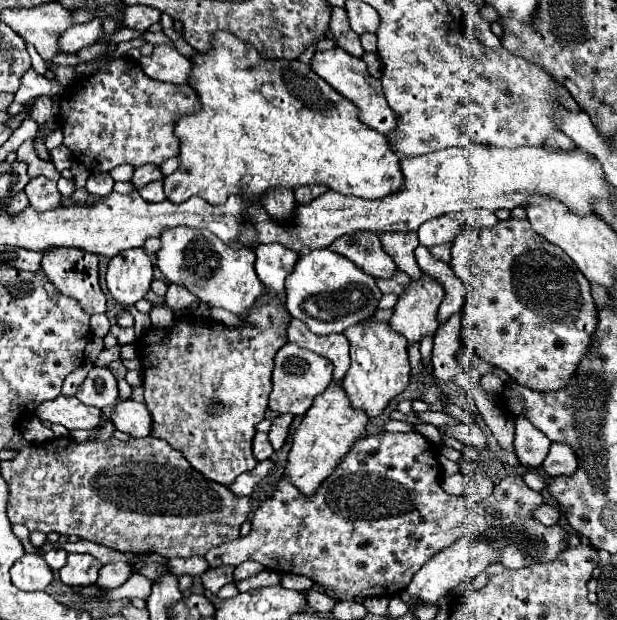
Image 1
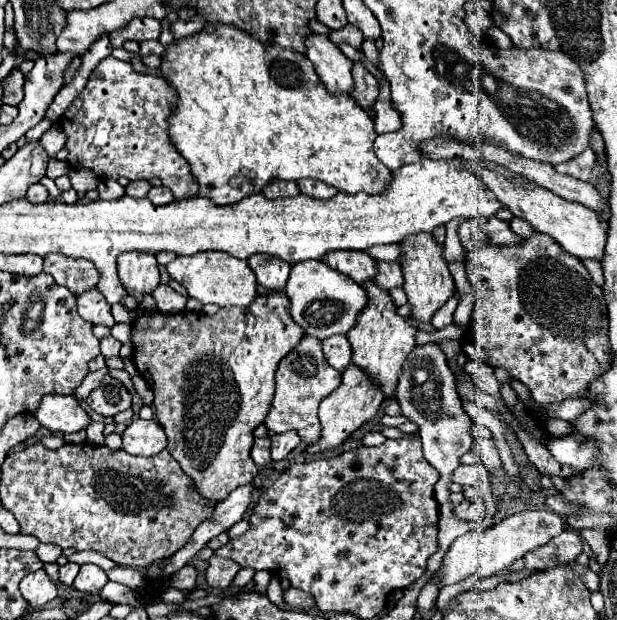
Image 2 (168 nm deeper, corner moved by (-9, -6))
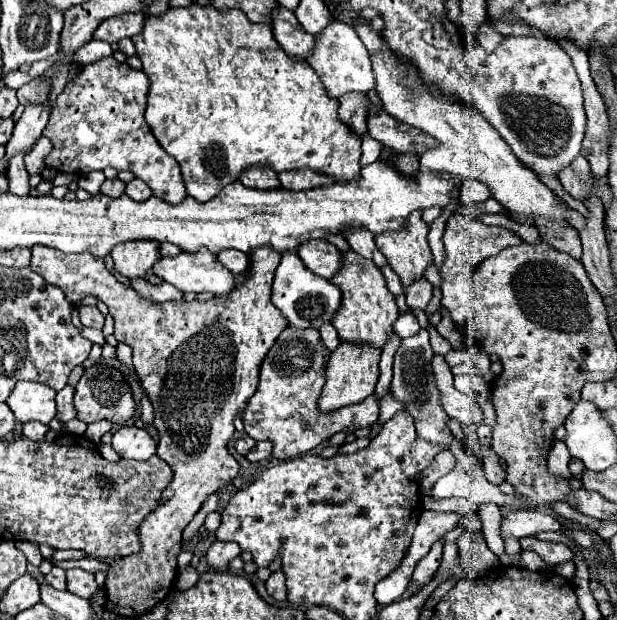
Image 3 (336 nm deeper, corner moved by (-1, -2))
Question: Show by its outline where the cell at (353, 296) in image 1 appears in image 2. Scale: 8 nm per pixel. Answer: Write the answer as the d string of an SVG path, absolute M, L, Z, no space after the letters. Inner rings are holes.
M303 261L291 267L289 281L285 285L285 293L291 301L291 317L295 323L317 339L327 339L337 333L347 333L353 325L361 309L367 305L367 293L361 285L357 285L347 275L333 271L321 261Z

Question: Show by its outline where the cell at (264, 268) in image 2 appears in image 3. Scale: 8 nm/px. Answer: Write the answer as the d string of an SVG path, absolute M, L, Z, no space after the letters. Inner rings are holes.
M227 249L227 251L221 251L217 257L219 257L219 261L221 261L229 271L233 271L235 275L247 275L249 263L251 263L247 253L237 251L237 249Z

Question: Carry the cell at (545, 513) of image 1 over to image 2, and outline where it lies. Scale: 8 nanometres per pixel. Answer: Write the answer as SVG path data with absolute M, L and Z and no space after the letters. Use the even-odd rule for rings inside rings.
M521 511L521 513L509 515L499 525L489 527L485 533L469 531L467 535L455 539L451 549L443 557L443 565L435 573L435 577L441 577L441 587L463 581L471 575L491 577L501 569L509 567L515 559L523 557L527 551L549 543L561 531L563 531L563 519L553 511Z

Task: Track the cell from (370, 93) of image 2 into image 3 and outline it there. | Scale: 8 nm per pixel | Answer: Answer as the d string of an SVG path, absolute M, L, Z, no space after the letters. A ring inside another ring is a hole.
M347 93L341 97L339 117L343 123L351 125L351 129L357 135L363 135L367 131L367 113L369 113L369 97L367 93Z

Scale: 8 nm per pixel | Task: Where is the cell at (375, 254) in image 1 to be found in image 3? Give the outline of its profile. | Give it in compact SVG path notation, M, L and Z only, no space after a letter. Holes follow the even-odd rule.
M319 239L303 243L297 255L307 265L307 269L323 275L325 279L331 279L343 267L343 253L333 243L319 243Z

